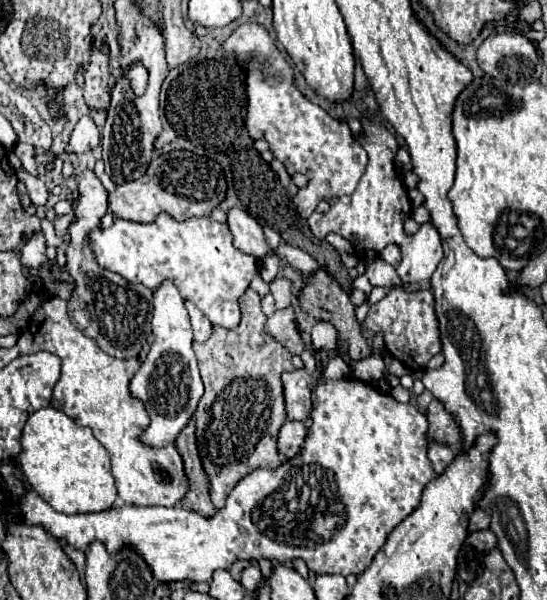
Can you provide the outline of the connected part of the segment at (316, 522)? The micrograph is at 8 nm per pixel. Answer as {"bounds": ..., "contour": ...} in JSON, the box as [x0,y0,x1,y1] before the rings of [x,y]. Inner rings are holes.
{"bounds":[16,377,434,583],"contour":[[[322,377],[322,385],[314,387],[312,391],[312,397],[314,397],[314,409],[312,409],[312,431],[310,435],[306,437],[304,441],[304,447],[302,447],[302,455],[294,457],[294,459],[288,459],[286,463],[282,463],[278,469],[270,471],[270,469],[256,469],[254,473],[246,475],[236,487],[234,491],[228,495],[226,499],[226,507],[220,509],[212,519],[204,519],[202,515],[194,513],[194,511],[186,511],[182,507],[136,507],[136,505],[120,505],[120,507],[112,507],[108,511],[100,511],[100,513],[82,513],[82,515],[62,515],[62,513],[56,513],[26,481],[22,481],[22,487],[26,489],[24,495],[18,497],[18,507],[20,507],[20,513],[16,517],[16,521],[24,523],[24,525],[40,525],[44,527],[48,533],[52,533],[56,539],[64,539],[70,547],[78,549],[78,551],[86,551],[90,547],[90,543],[104,543],[104,547],[108,547],[108,551],[112,551],[112,555],[116,555],[116,551],[120,551],[120,547],[132,547],[132,551],[136,551],[150,567],[154,579],[158,579],[160,583],[170,583],[170,581],[206,581],[210,583],[212,581],[212,573],[216,569],[230,569],[234,561],[238,559],[276,559],[280,563],[288,561],[288,559],[304,559],[306,565],[316,571],[316,573],[340,573],[340,575],[360,575],[374,559],[374,555],[380,551],[380,547],[386,543],[386,537],[388,533],[402,521],[406,519],[414,507],[420,505],[420,497],[422,497],[422,489],[428,481],[434,479],[434,469],[432,469],[432,463],[428,461],[426,465],[426,433],[428,433],[428,417],[424,413],[420,413],[416,407],[412,407],[410,403],[402,405],[398,401],[394,401],[390,395],[382,395],[378,393],[372,385],[366,385],[362,381],[326,381]],[[292,469],[294,473],[296,471],[302,471],[302,483],[296,483],[294,485],[290,483],[290,487],[286,489],[286,483],[292,479]]]}

